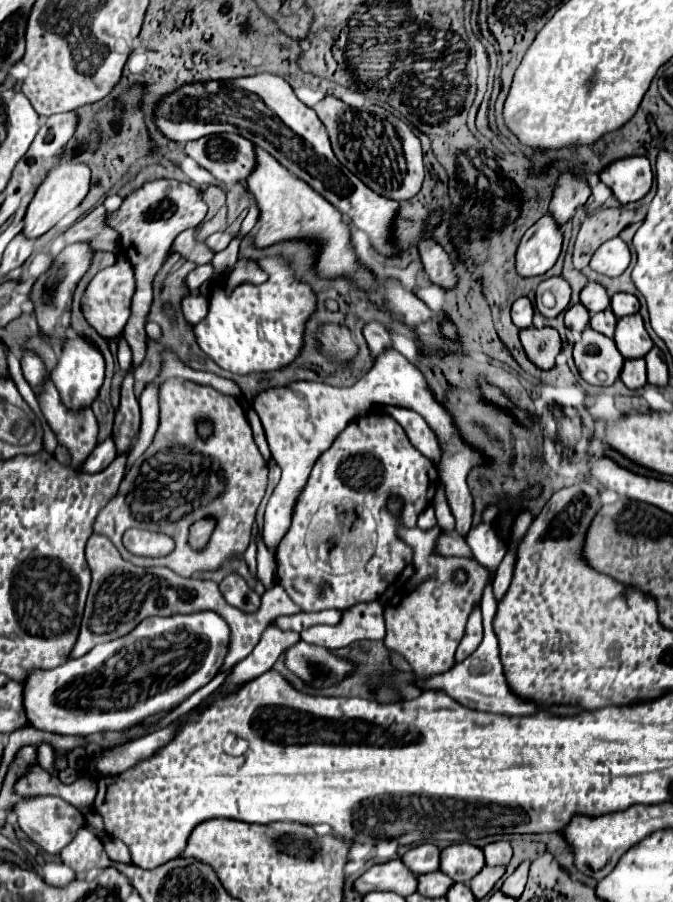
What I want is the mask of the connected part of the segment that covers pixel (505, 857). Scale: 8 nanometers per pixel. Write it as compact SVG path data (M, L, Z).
M504 840L492 842L484 846L484 856L486 856L488 866L508 866L512 858L512 846L510 842L504 842Z

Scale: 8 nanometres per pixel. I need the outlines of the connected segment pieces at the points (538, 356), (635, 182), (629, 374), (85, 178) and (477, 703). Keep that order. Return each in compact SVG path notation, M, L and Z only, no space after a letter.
M526 328L520 330L520 342L528 354L528 358L540 366L542 370L550 370L554 366L554 358L560 352L560 336L554 328Z
M626 158L626 162L614 162L614 166L610 166L610 170L606 170L606 174L602 174L600 178L618 198L620 204L630 204L636 202L640 198L644 198L652 186L652 170L650 170L650 162L648 158Z
M644 358L636 360L626 360L620 372L620 380L630 388L630 390L640 390L646 386L646 362Z
M66 154L62 158L62 162L54 170L50 170L46 180L38 186L32 202L26 208L24 226L22 226L20 234L26 238L38 238L44 232L48 232L52 226L56 226L68 212L72 212L84 200L84 196L88 194L88 186L90 186L88 166L78 162L72 154Z
M486 586L486 594L482 596L480 608L482 608L482 620L484 620L484 640L476 648L476 652L470 654L464 662L452 666L450 672L440 674L440 676L434 676L434 678L428 678L428 682L418 680L418 684L424 690L428 690L428 688L442 688L450 698L454 698L462 706L466 706L470 710L478 710L478 712L504 714L504 716L532 716L536 712L548 712L548 714L556 714L556 716L574 716L574 714L584 712L582 706L574 706L574 704L550 704L550 706L544 706L542 708L542 704L514 694L512 688L506 682L504 672L502 672L500 654L498 654L498 640L496 640L496 634L492 630L492 618L496 614L498 602L494 600L494 594L492 594L492 588L490 586Z

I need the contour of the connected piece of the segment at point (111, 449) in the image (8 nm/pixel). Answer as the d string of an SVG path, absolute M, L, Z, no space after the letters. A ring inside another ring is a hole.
M110 436L108 440L104 440L102 444L98 444L94 448L94 452L90 454L90 458L86 460L86 466L82 466L84 472L100 472L100 470L106 470L112 460L116 458L116 444L114 444L114 438Z

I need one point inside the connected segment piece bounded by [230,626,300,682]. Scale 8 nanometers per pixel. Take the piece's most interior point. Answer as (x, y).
(273, 642)

